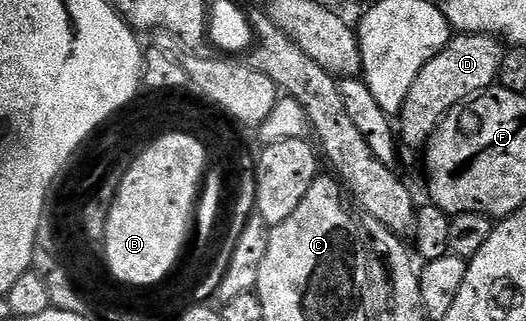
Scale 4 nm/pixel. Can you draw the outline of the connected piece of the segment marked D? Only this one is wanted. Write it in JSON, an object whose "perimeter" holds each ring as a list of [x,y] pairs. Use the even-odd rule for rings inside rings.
{"perimeter":[[[485,34],[455,35],[446,48],[440,50],[440,54],[436,54],[436,58],[432,58],[432,62],[428,62],[428,66],[424,66],[424,70],[420,70],[420,74],[416,74],[416,82],[412,82],[412,90],[408,90],[408,98],[400,113],[401,143],[403,145],[404,143],[419,144],[419,146],[429,144],[430,137],[438,129],[438,123],[446,117],[451,108],[455,108],[457,104],[463,103],[467,98],[473,98],[478,93],[487,91],[498,80],[498,68],[502,64],[503,51],[503,45],[493,36]]]}

